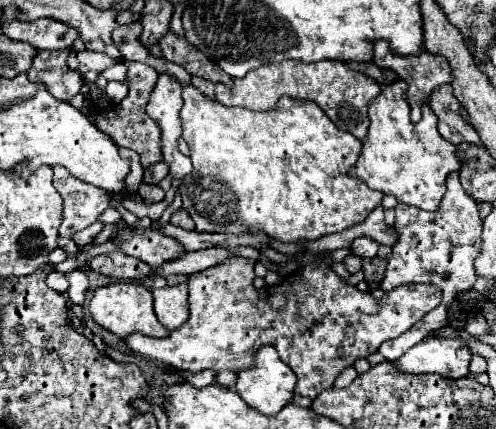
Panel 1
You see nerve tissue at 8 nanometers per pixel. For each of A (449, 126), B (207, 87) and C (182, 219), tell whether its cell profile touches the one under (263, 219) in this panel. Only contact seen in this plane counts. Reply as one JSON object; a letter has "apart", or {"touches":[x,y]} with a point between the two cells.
{"A":"apart","B":{"touches":[201,91]},"C":{"touches":[191,218]}}

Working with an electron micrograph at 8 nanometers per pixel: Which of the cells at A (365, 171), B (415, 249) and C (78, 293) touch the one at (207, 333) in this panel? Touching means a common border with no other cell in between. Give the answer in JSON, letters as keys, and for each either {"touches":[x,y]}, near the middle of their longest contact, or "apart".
{"A":"apart","B":{"touches":[418,320]},"C":"apart"}

